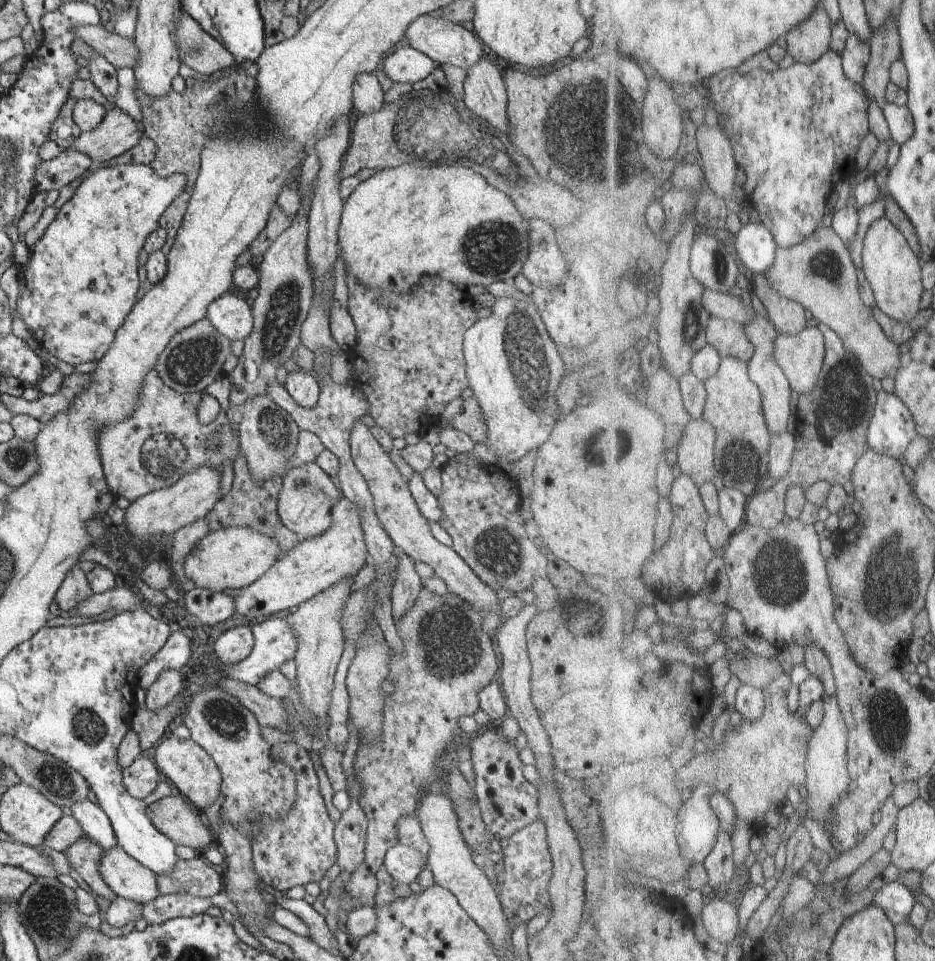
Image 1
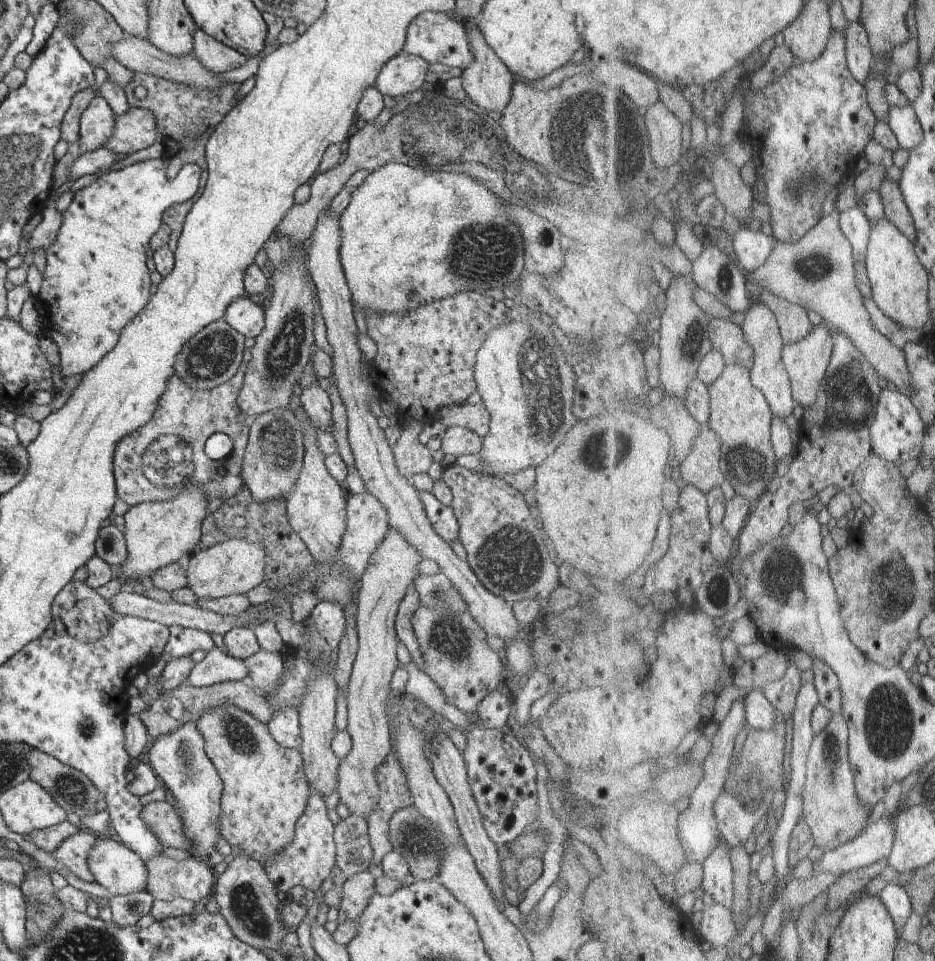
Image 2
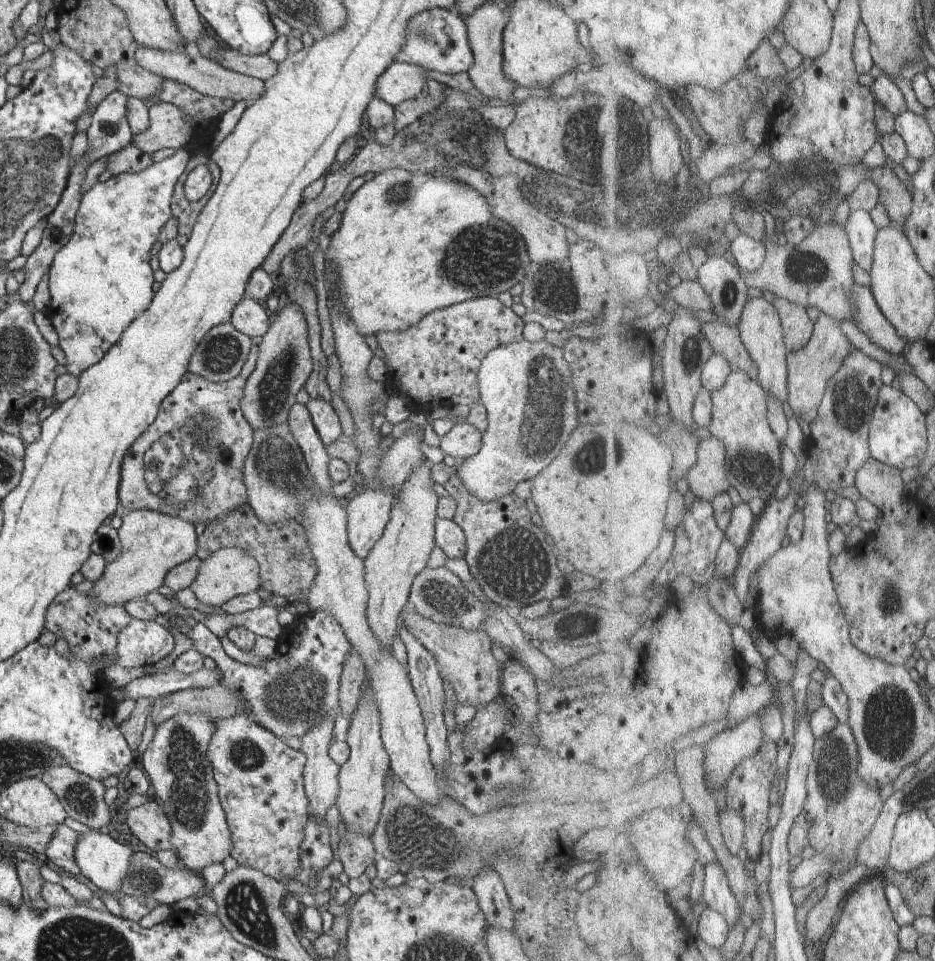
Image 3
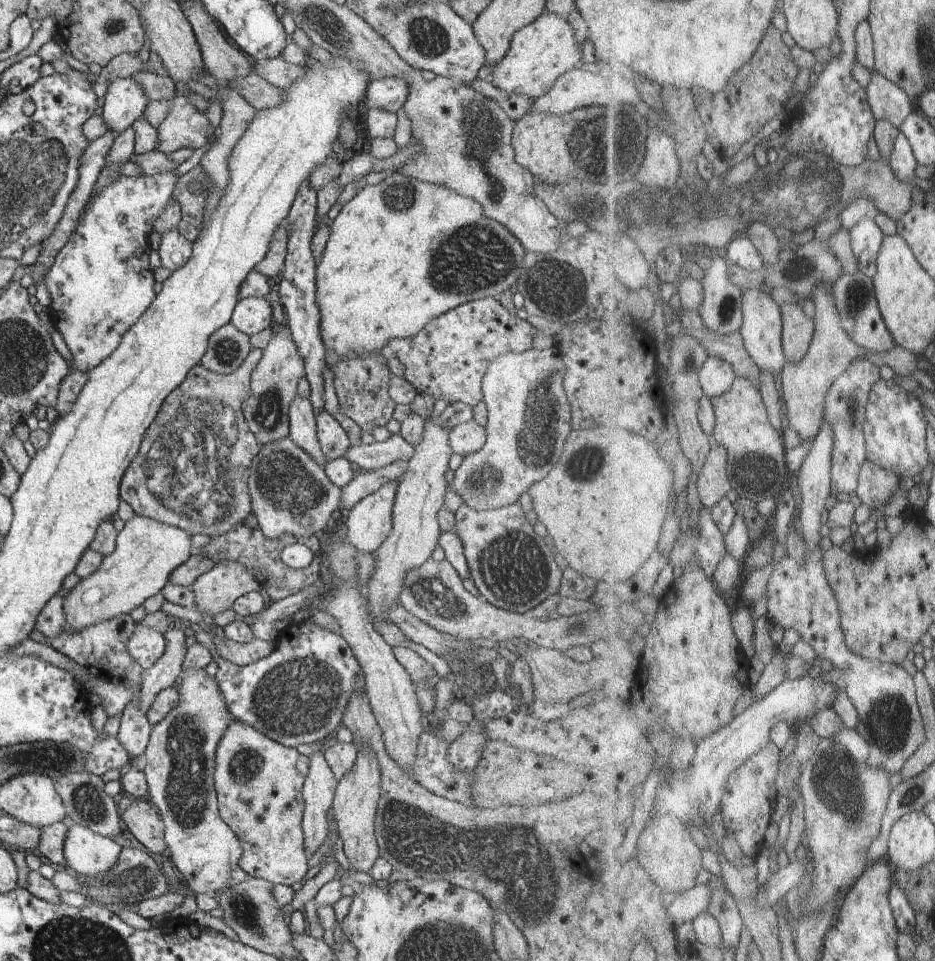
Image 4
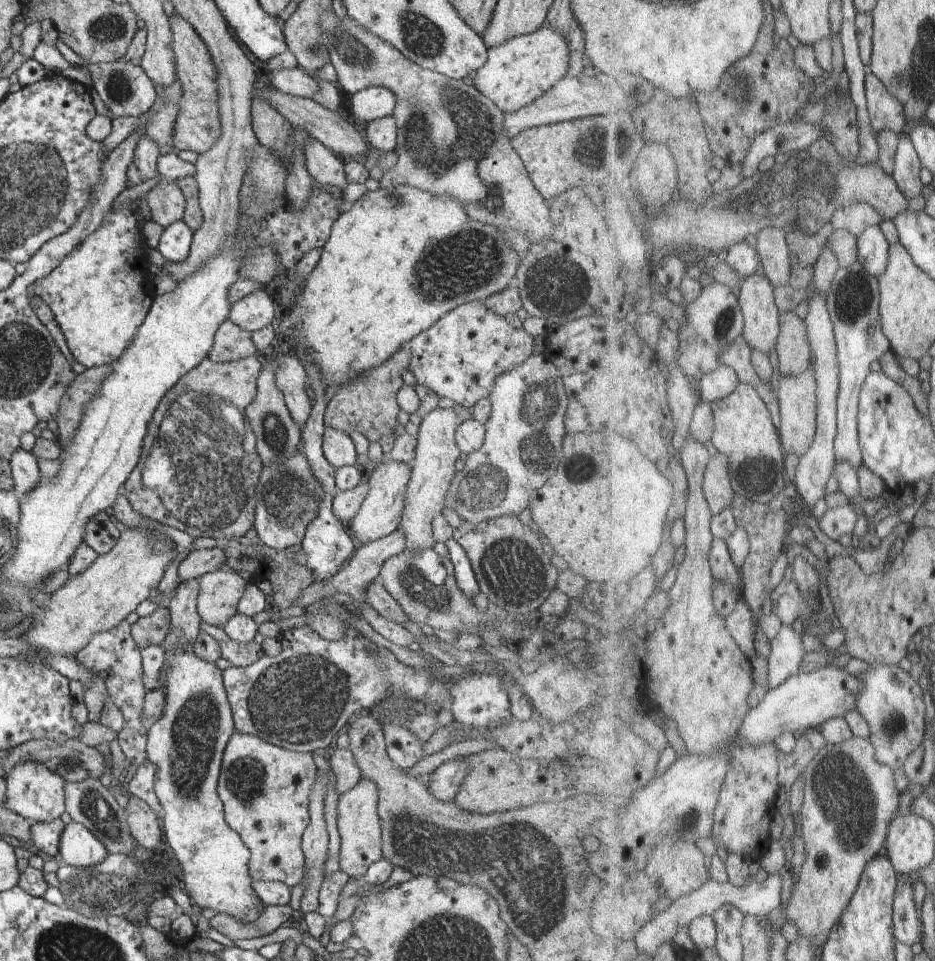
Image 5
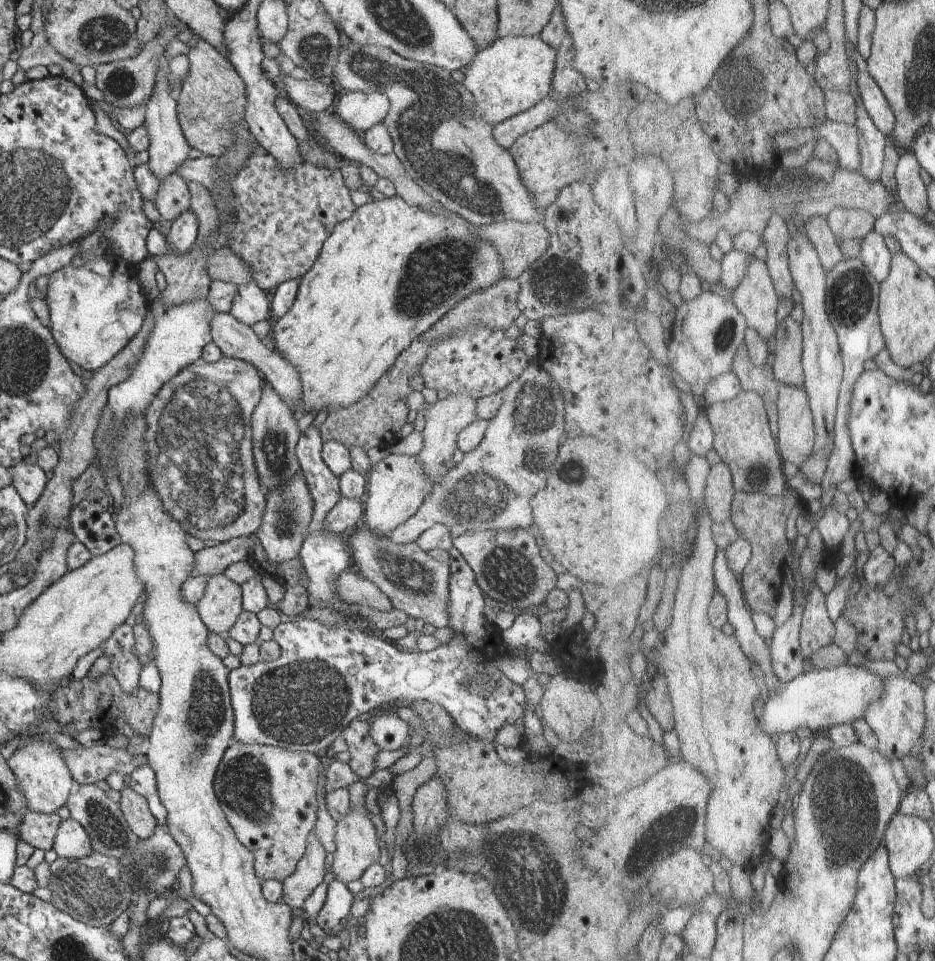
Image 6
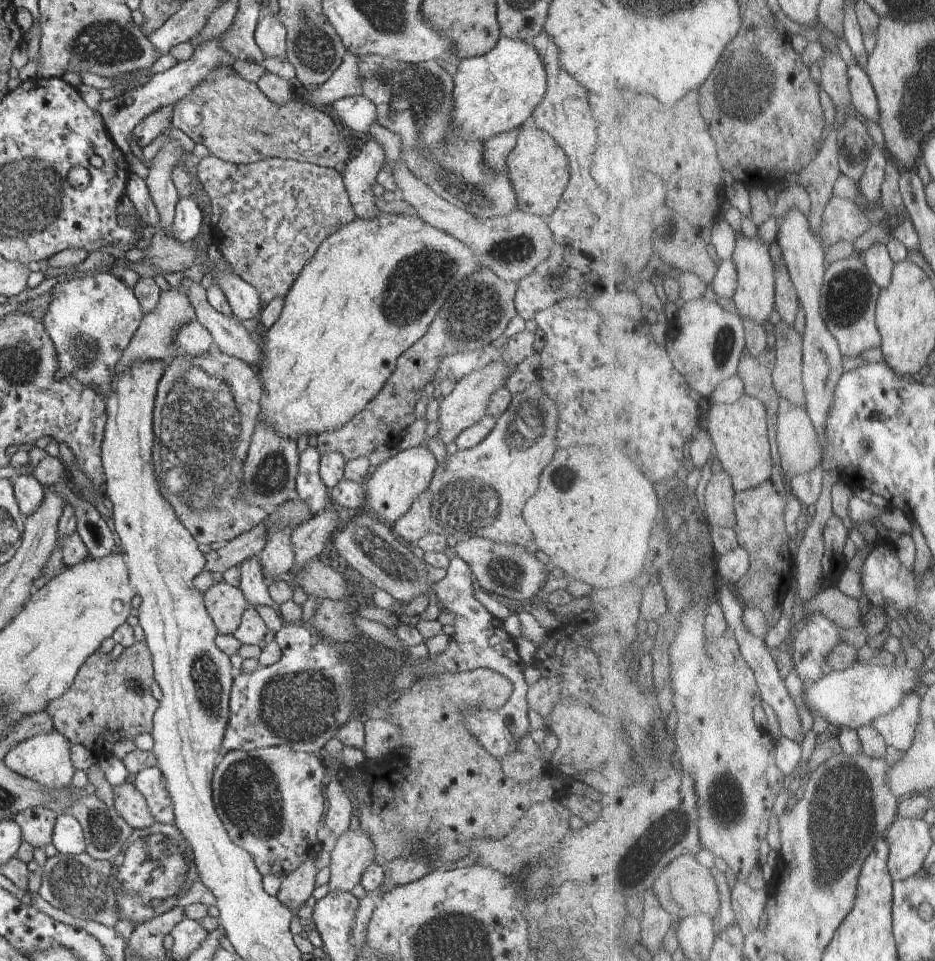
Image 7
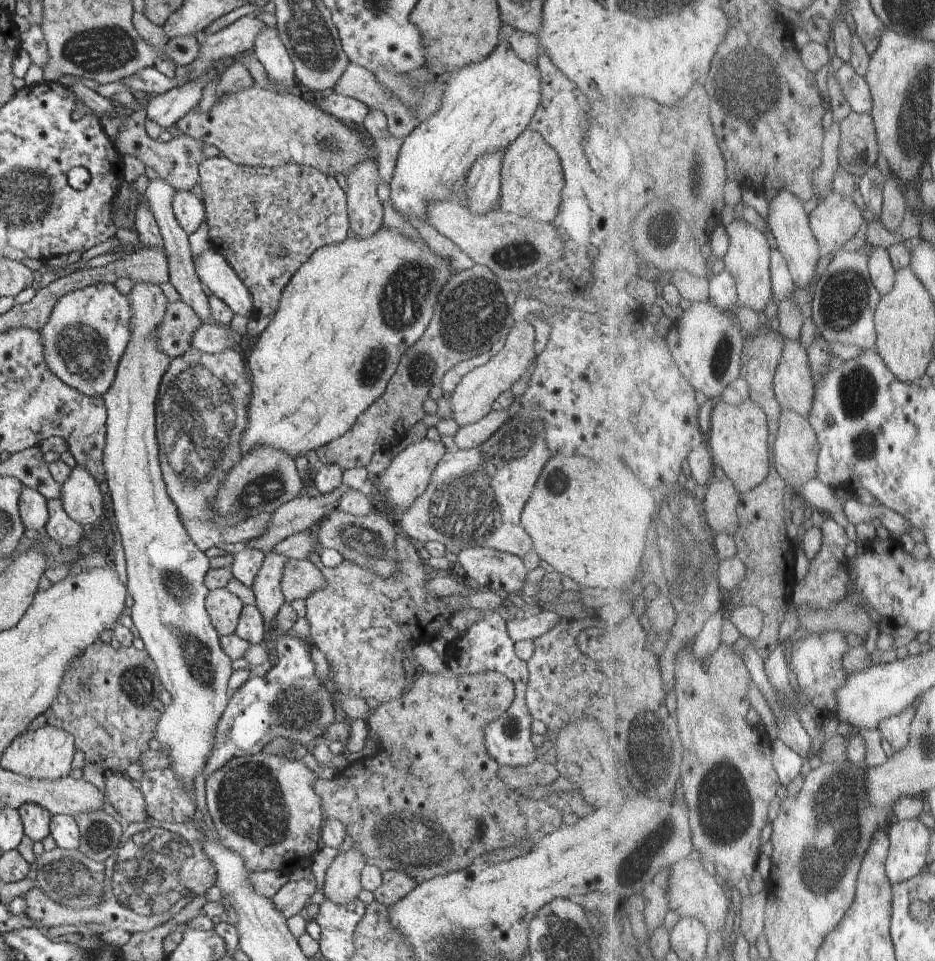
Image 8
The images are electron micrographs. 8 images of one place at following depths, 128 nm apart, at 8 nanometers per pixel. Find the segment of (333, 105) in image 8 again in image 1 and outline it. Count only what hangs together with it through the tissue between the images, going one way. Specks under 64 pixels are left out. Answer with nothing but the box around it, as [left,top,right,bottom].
[384,46,438,84]

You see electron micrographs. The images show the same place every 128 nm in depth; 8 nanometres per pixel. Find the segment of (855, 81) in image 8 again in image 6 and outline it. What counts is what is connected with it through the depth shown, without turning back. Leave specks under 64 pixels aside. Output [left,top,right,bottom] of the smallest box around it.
[860,71,898,137]

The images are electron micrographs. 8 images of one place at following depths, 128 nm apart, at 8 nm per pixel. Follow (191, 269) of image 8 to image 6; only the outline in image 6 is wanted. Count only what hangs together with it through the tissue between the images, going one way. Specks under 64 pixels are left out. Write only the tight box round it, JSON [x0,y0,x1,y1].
[143,48,302,409]

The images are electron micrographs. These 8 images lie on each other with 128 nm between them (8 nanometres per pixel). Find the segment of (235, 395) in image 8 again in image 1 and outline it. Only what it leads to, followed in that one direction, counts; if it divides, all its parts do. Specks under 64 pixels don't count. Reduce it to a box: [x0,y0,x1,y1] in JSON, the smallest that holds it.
[99,369,241,502]

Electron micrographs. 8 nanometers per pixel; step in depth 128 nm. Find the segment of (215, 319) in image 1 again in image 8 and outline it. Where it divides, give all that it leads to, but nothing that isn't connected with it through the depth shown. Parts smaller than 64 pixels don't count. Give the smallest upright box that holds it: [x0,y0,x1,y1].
[193,248,255,318]

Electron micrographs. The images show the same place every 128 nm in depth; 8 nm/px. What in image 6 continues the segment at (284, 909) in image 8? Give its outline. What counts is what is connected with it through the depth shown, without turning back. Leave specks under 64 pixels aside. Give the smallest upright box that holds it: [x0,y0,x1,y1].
[282,832,326,911]

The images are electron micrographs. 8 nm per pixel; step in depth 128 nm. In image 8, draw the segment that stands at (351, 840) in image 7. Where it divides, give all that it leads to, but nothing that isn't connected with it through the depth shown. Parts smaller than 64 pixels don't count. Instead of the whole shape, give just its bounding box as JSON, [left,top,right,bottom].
[323,848,366,904]

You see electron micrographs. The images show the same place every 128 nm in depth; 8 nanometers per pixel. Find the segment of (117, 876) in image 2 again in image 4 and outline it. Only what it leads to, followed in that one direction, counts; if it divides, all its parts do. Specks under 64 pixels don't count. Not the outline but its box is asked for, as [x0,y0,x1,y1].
[64,824,123,876]

